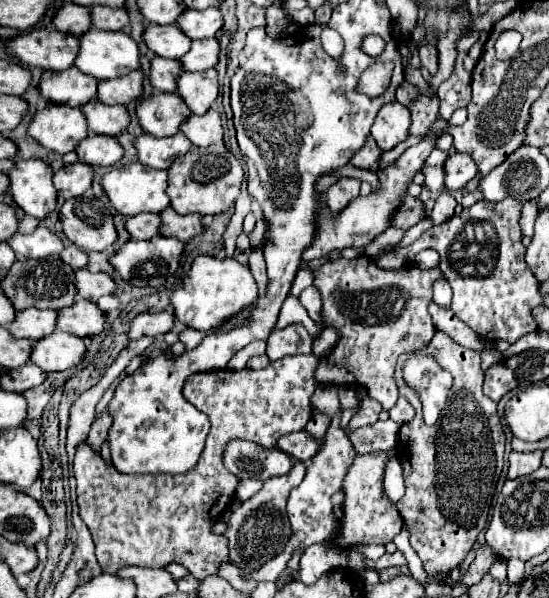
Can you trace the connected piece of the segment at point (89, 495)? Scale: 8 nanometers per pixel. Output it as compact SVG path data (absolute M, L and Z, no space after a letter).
M287 356L283 360L271 362L261 370L213 370L213 372L197 372L185 380L185 398L207 414L211 422L209 436L205 440L205 448L199 456L199 462L185 474L123 474L117 468L109 466L105 458L91 448L87 440L77 446L73 472L77 478L77 504L83 522L87 524L95 548L97 560L103 572L117 574L117 570L125 566L143 566L143 568L165 568L171 562L185 566L197 580L205 580L211 574L219 572L221 564L231 564L227 538L217 536L213 532L213 524L233 502L239 478L231 474L223 464L225 448L231 440L247 440L267 448L275 448L277 440L285 434L299 432L311 420L311 396L319 382L315 380L315 370L319 366L319 356Z

